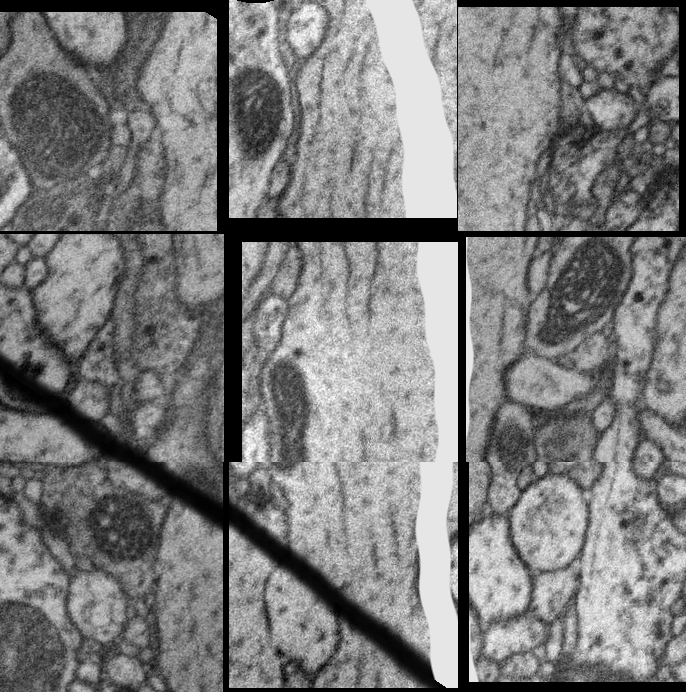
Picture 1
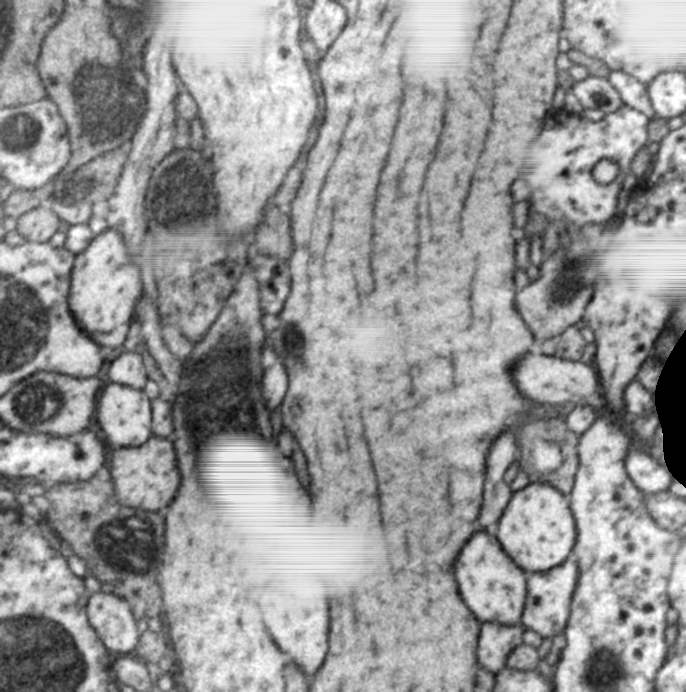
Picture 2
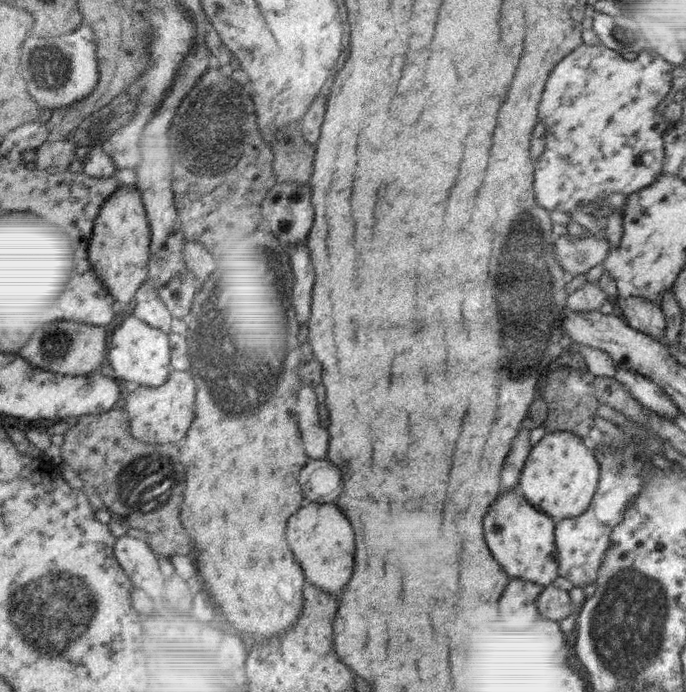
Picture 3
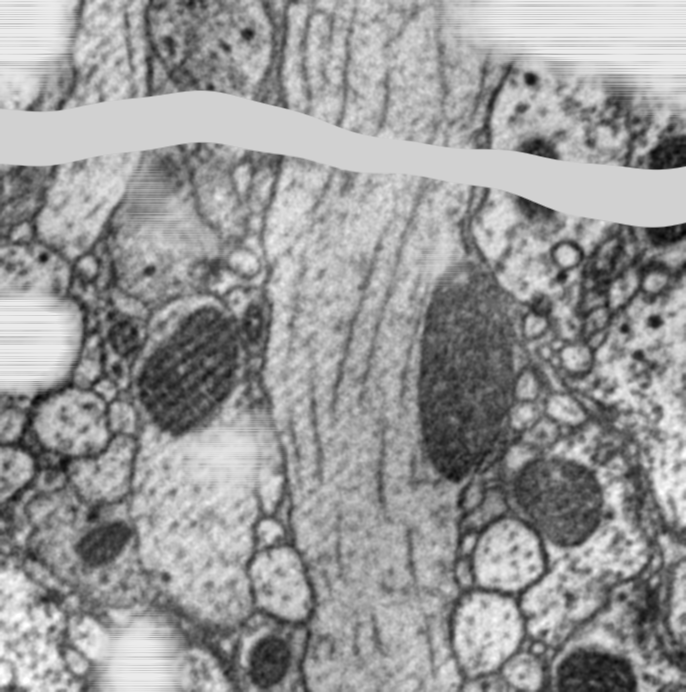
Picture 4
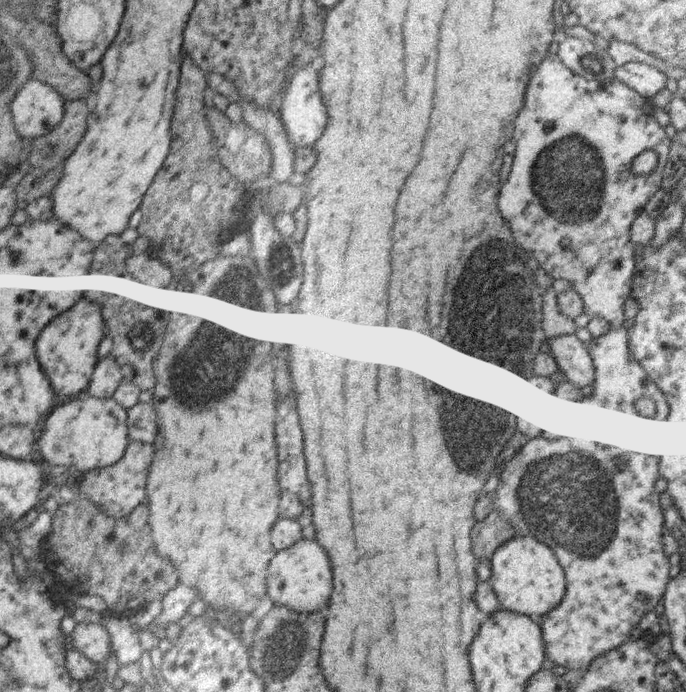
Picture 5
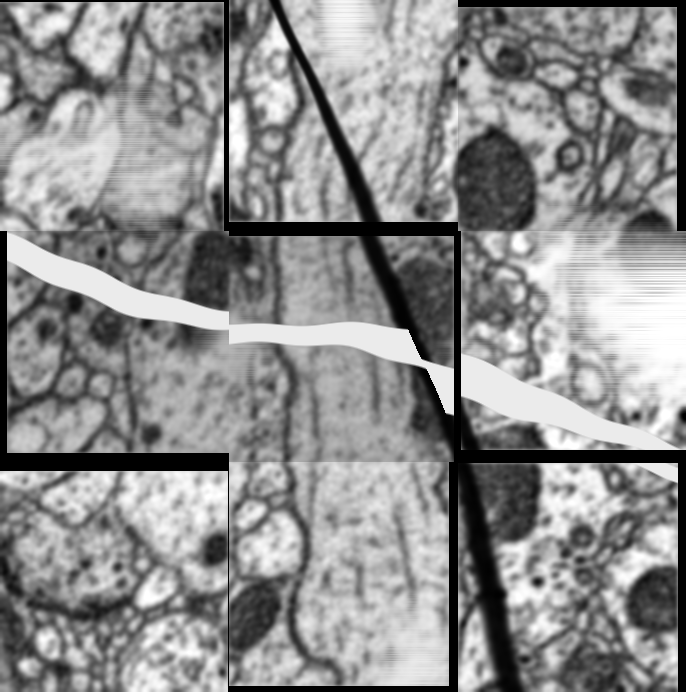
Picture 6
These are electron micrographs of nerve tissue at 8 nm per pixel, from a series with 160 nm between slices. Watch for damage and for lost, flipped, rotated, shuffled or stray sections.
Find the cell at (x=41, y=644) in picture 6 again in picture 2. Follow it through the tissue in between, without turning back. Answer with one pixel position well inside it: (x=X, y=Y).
(x=113, y=616)

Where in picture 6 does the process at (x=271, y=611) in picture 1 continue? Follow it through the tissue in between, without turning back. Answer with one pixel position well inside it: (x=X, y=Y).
(x=272, y=552)

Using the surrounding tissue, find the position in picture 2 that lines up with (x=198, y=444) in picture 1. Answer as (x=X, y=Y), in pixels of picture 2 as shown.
(x=239, y=417)

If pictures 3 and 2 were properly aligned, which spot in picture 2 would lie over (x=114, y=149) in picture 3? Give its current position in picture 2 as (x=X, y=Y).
(x=86, y=210)

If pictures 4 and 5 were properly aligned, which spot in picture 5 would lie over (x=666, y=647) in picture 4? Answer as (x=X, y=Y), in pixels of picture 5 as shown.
(x=679, y=675)

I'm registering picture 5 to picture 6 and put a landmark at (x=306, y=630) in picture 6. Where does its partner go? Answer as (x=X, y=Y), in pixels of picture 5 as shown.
(x=338, y=654)

